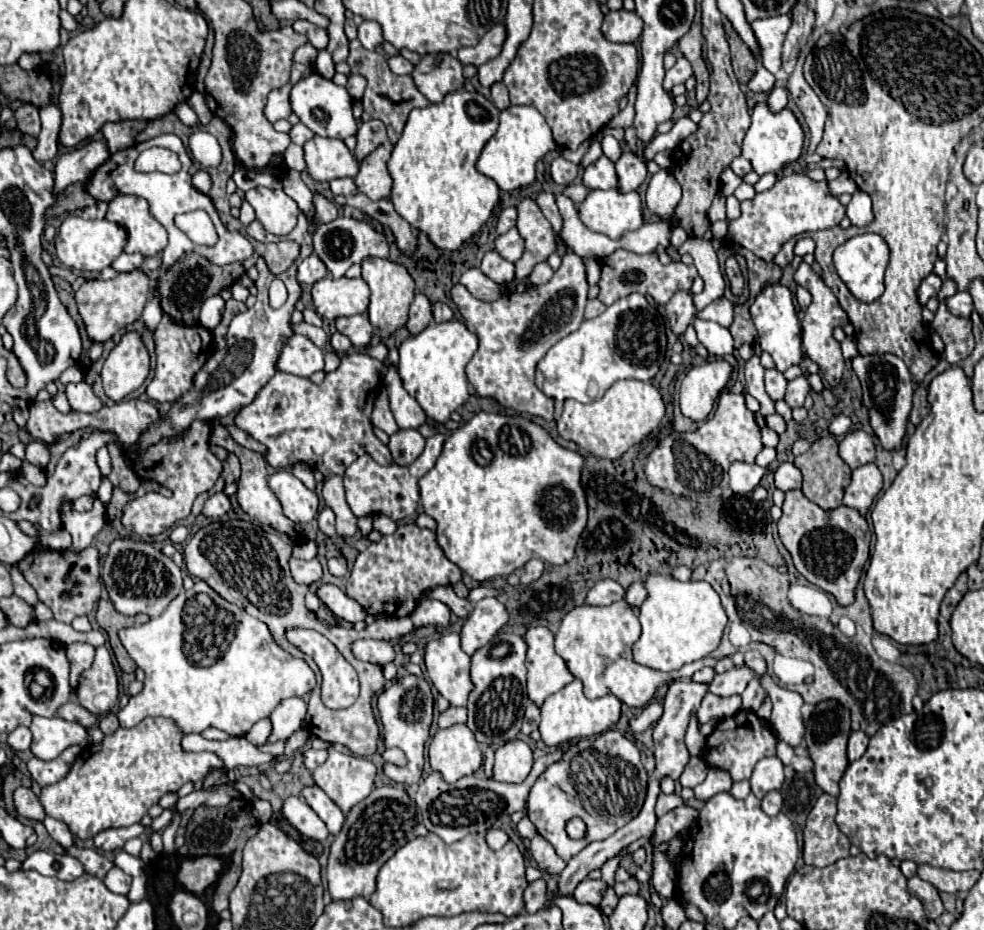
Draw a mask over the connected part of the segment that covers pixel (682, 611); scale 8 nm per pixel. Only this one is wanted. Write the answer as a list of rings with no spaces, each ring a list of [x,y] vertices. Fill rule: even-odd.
[[[652,575],[646,579],[648,599],[640,605],[642,635],[634,643],[634,661],[656,669],[676,671],[686,663],[708,657],[722,639],[728,617],[718,593],[706,581],[676,581],[670,575]]]

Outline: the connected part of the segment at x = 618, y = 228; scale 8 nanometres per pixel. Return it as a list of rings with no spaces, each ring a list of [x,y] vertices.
[[[592,191],[578,205],[578,213],[590,231],[610,239],[620,239],[624,233],[638,231],[644,225],[644,209],[636,191]]]

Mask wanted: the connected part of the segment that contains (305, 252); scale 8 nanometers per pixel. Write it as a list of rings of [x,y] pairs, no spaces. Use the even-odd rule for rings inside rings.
[[[304,213],[298,215],[298,225],[284,239],[292,239],[300,245],[300,259],[306,259],[314,251],[312,235],[310,235],[310,229],[308,229],[308,219],[306,219]]]

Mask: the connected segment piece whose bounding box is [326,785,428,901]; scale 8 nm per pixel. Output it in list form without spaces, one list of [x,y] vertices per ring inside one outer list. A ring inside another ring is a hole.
[[[402,785],[376,787],[362,803],[350,809],[342,831],[332,841],[326,867],[328,891],[332,899],[350,899],[356,895],[368,899],[376,889],[376,875],[380,867],[410,839],[426,833],[422,815],[418,815],[418,805],[408,797]]]

